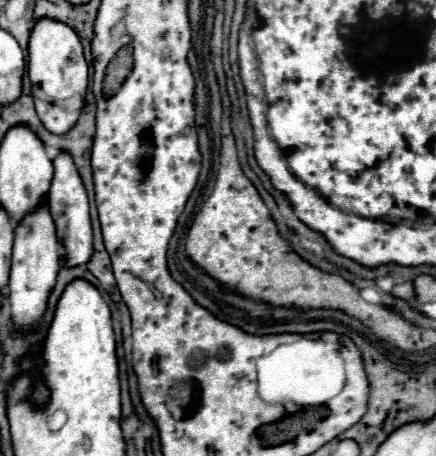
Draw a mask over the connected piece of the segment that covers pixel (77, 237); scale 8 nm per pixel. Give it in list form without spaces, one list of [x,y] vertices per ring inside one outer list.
[[[61,152],[53,160],[55,168],[55,178],[47,196],[47,206],[51,212],[51,218],[55,222],[55,234],[63,252],[63,266],[65,268],[75,268],[83,266],[91,260],[93,256],[93,234],[91,234],[91,220],[89,220],[89,202],[87,202],[87,192],[83,188],[83,182],[79,178],[79,172],[73,164],[73,158],[65,152]]]

